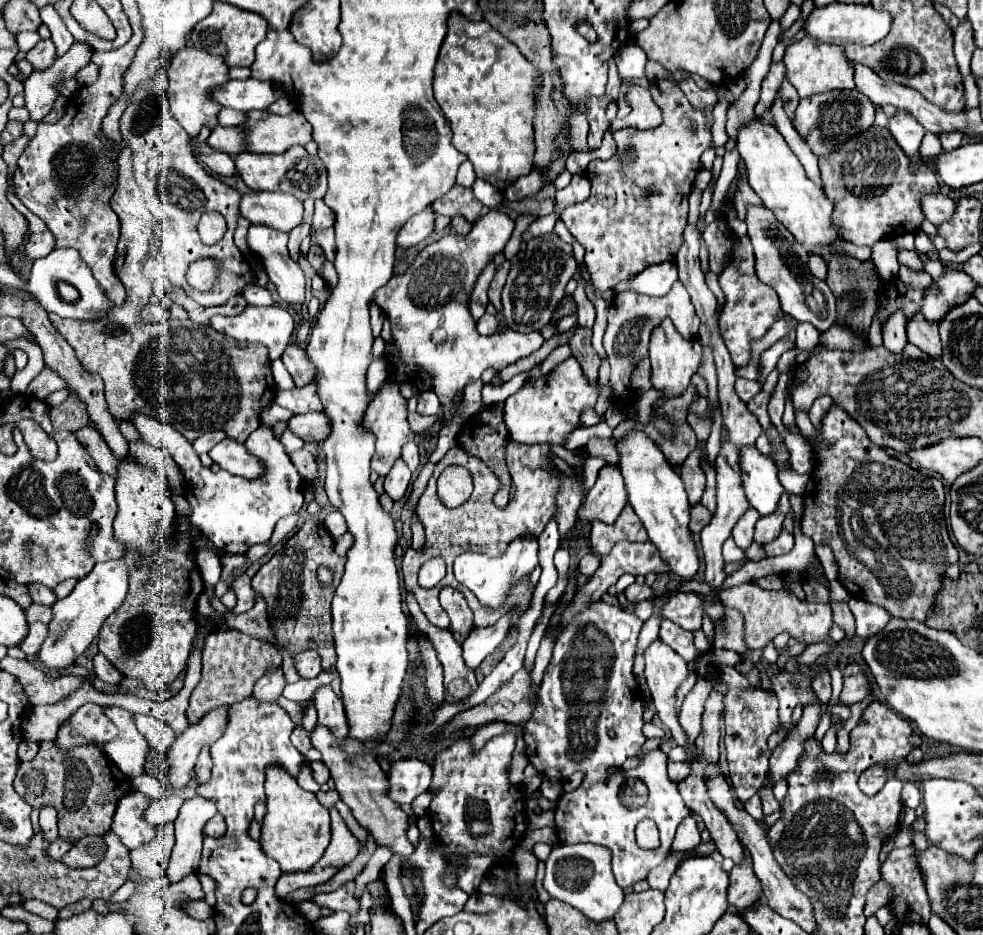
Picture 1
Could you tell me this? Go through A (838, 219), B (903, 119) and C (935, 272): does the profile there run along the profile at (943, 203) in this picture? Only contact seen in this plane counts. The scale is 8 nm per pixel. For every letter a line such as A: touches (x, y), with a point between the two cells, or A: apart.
A: touches (922, 200)
B: apart
C: apart

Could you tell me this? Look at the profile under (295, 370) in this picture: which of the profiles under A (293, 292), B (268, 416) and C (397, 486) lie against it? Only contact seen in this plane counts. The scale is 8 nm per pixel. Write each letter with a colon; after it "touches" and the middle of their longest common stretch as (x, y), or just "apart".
A: apart
B: apart
C: apart

